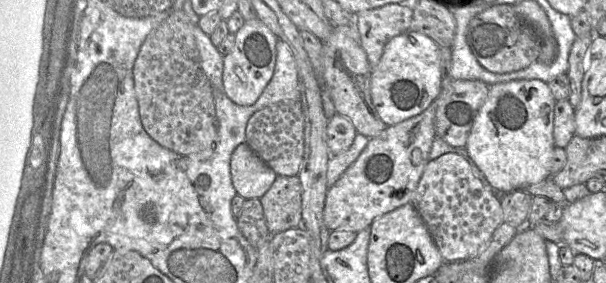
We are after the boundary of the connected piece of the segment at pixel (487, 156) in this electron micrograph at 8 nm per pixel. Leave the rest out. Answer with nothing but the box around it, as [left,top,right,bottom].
[466,79,556,192]

